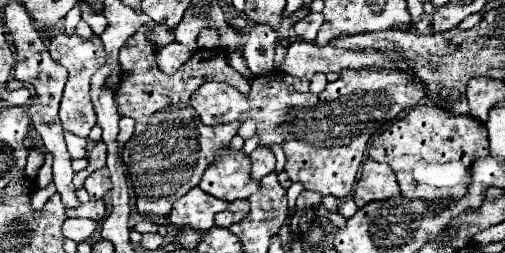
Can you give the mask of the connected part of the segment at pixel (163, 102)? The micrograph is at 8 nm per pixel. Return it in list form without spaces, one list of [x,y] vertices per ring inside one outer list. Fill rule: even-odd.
[[[147,26],[139,28],[139,32],[133,34],[119,52],[123,80],[115,90],[117,112],[135,120],[135,134],[123,146],[121,158],[129,168],[129,176],[135,188],[137,214],[167,216],[173,202],[199,184],[207,166],[213,164],[217,150],[229,146],[231,138],[241,126],[241,122],[203,126],[199,114],[189,104],[189,96],[209,80],[227,82],[241,94],[249,94],[249,82],[227,64],[227,56],[221,50],[199,49],[173,76],[167,76],[155,66],[157,50],[147,42],[145,30]]]

